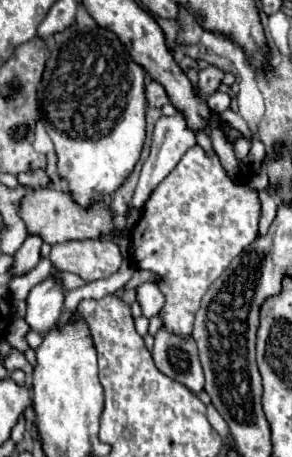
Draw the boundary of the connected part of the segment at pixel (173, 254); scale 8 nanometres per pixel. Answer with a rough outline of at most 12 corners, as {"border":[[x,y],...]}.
{"border":[[198,144],[150,194],[132,262],[164,330],[258,238],[258,190]]}

